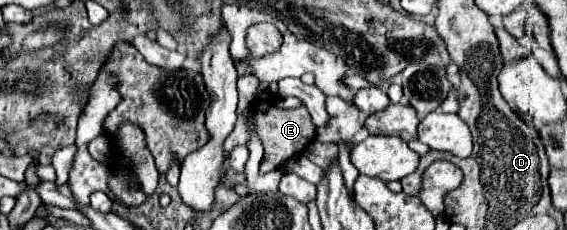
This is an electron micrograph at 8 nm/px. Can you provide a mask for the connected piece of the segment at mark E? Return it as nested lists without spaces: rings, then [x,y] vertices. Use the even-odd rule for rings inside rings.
[[[254,102],[254,104],[256,104],[254,124],[264,144],[264,158],[260,162],[260,174],[266,174],[274,170],[278,164],[282,164],[286,158],[298,156],[312,142],[316,126],[312,124],[312,118],[308,110],[304,110],[304,106],[294,108],[294,110],[278,110],[270,102]]]

